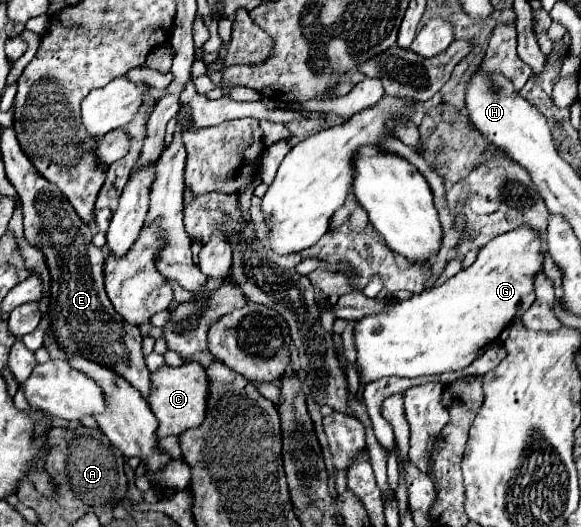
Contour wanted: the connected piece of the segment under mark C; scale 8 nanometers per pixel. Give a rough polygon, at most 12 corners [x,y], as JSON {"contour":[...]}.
{"contour":[[200,363],[152,373],[158,437],[200,427],[210,377]]}

